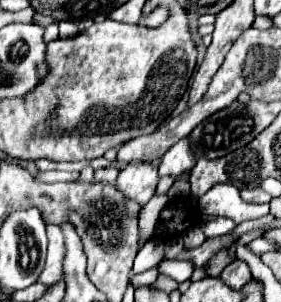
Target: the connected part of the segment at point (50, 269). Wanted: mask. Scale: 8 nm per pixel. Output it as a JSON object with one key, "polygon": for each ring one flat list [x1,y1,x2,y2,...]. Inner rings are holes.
{"polygon":[[48,223,46,225,46,233,48,233,48,253,46,253,46,265,42,269,42,273,38,275,38,281,48,285,54,283,56,279,64,277,64,269,62,269,62,231,58,229,58,225]]}

